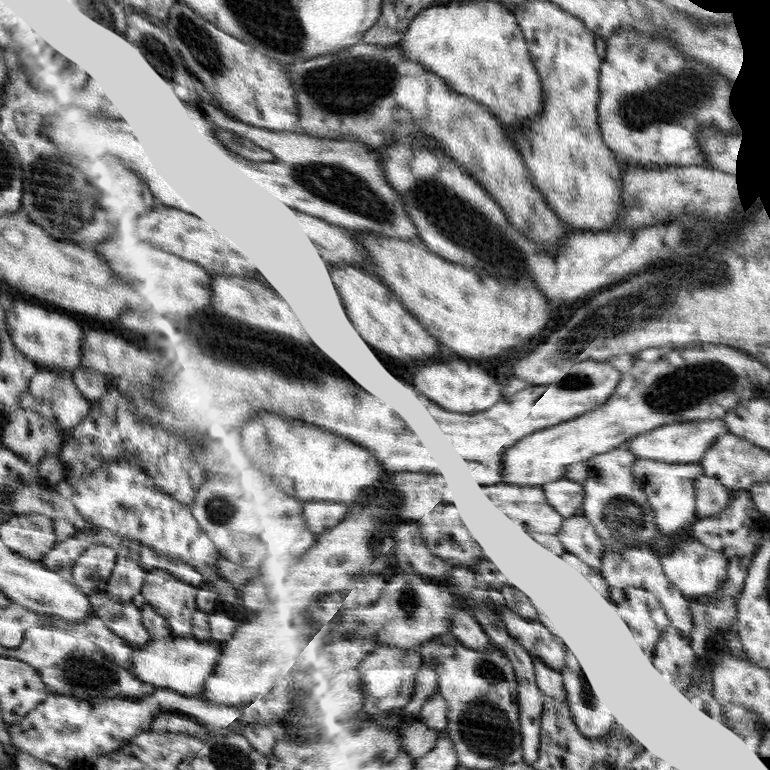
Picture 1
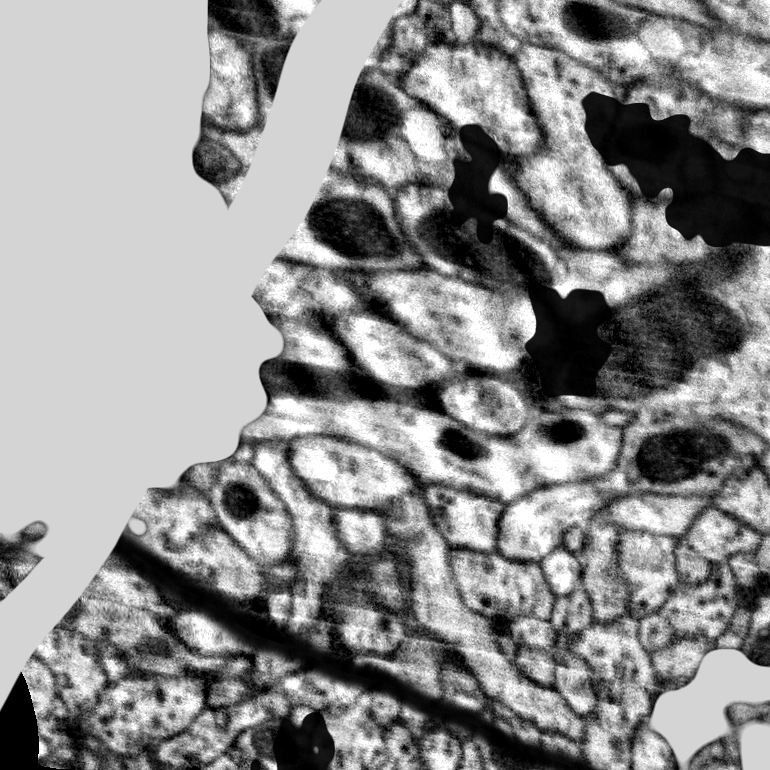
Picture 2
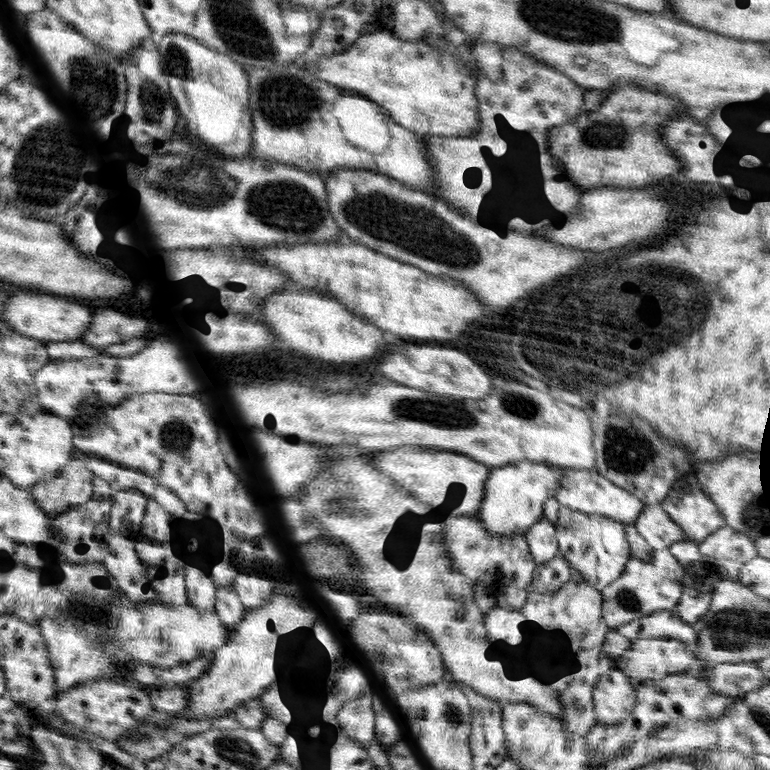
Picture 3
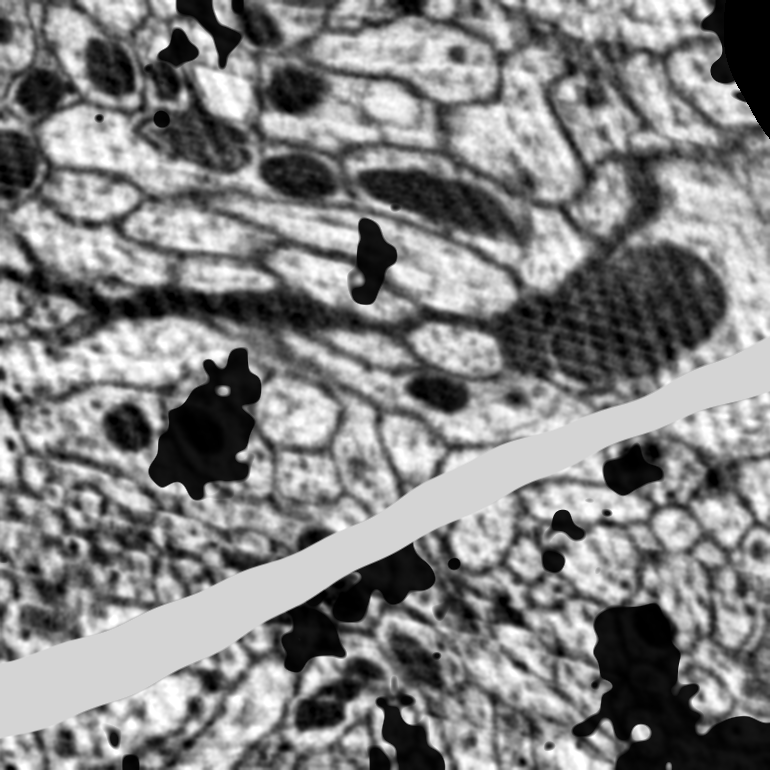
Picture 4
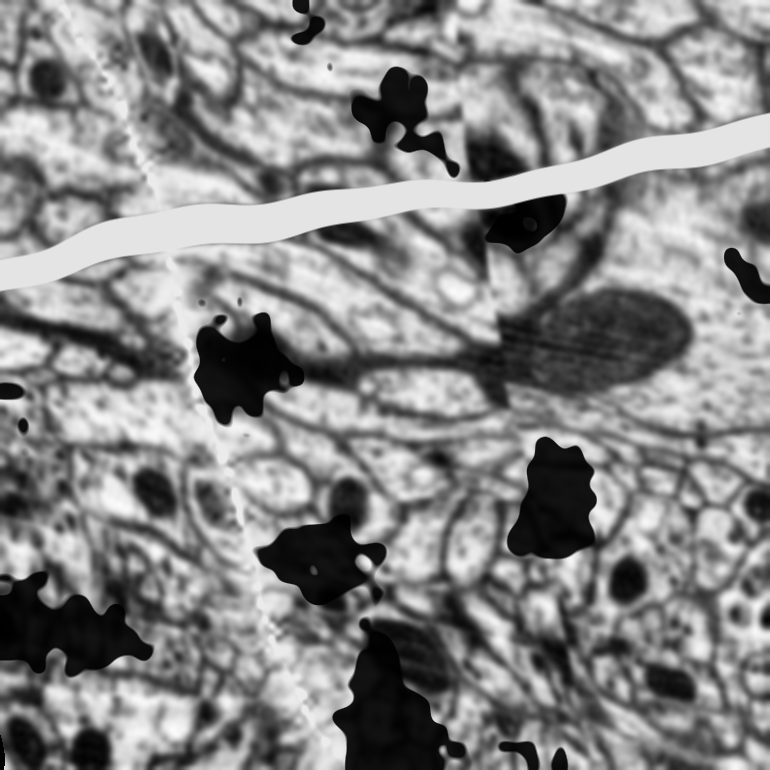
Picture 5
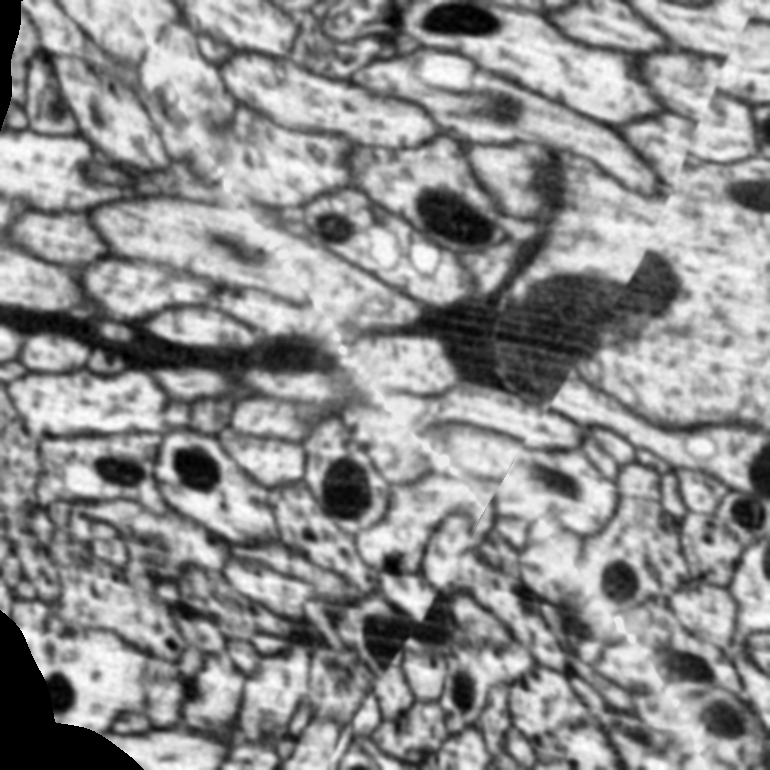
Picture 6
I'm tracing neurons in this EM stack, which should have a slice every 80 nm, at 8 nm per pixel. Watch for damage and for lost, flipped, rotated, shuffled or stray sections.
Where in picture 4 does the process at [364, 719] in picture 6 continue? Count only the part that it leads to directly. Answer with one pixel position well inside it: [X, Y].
[357, 743]

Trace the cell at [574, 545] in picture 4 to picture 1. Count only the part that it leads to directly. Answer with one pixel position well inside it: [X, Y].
[668, 484]

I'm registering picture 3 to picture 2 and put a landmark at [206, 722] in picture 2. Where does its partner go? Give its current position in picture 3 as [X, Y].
[163, 726]

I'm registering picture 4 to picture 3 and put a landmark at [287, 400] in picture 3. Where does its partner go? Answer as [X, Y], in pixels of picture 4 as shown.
[332, 353]

